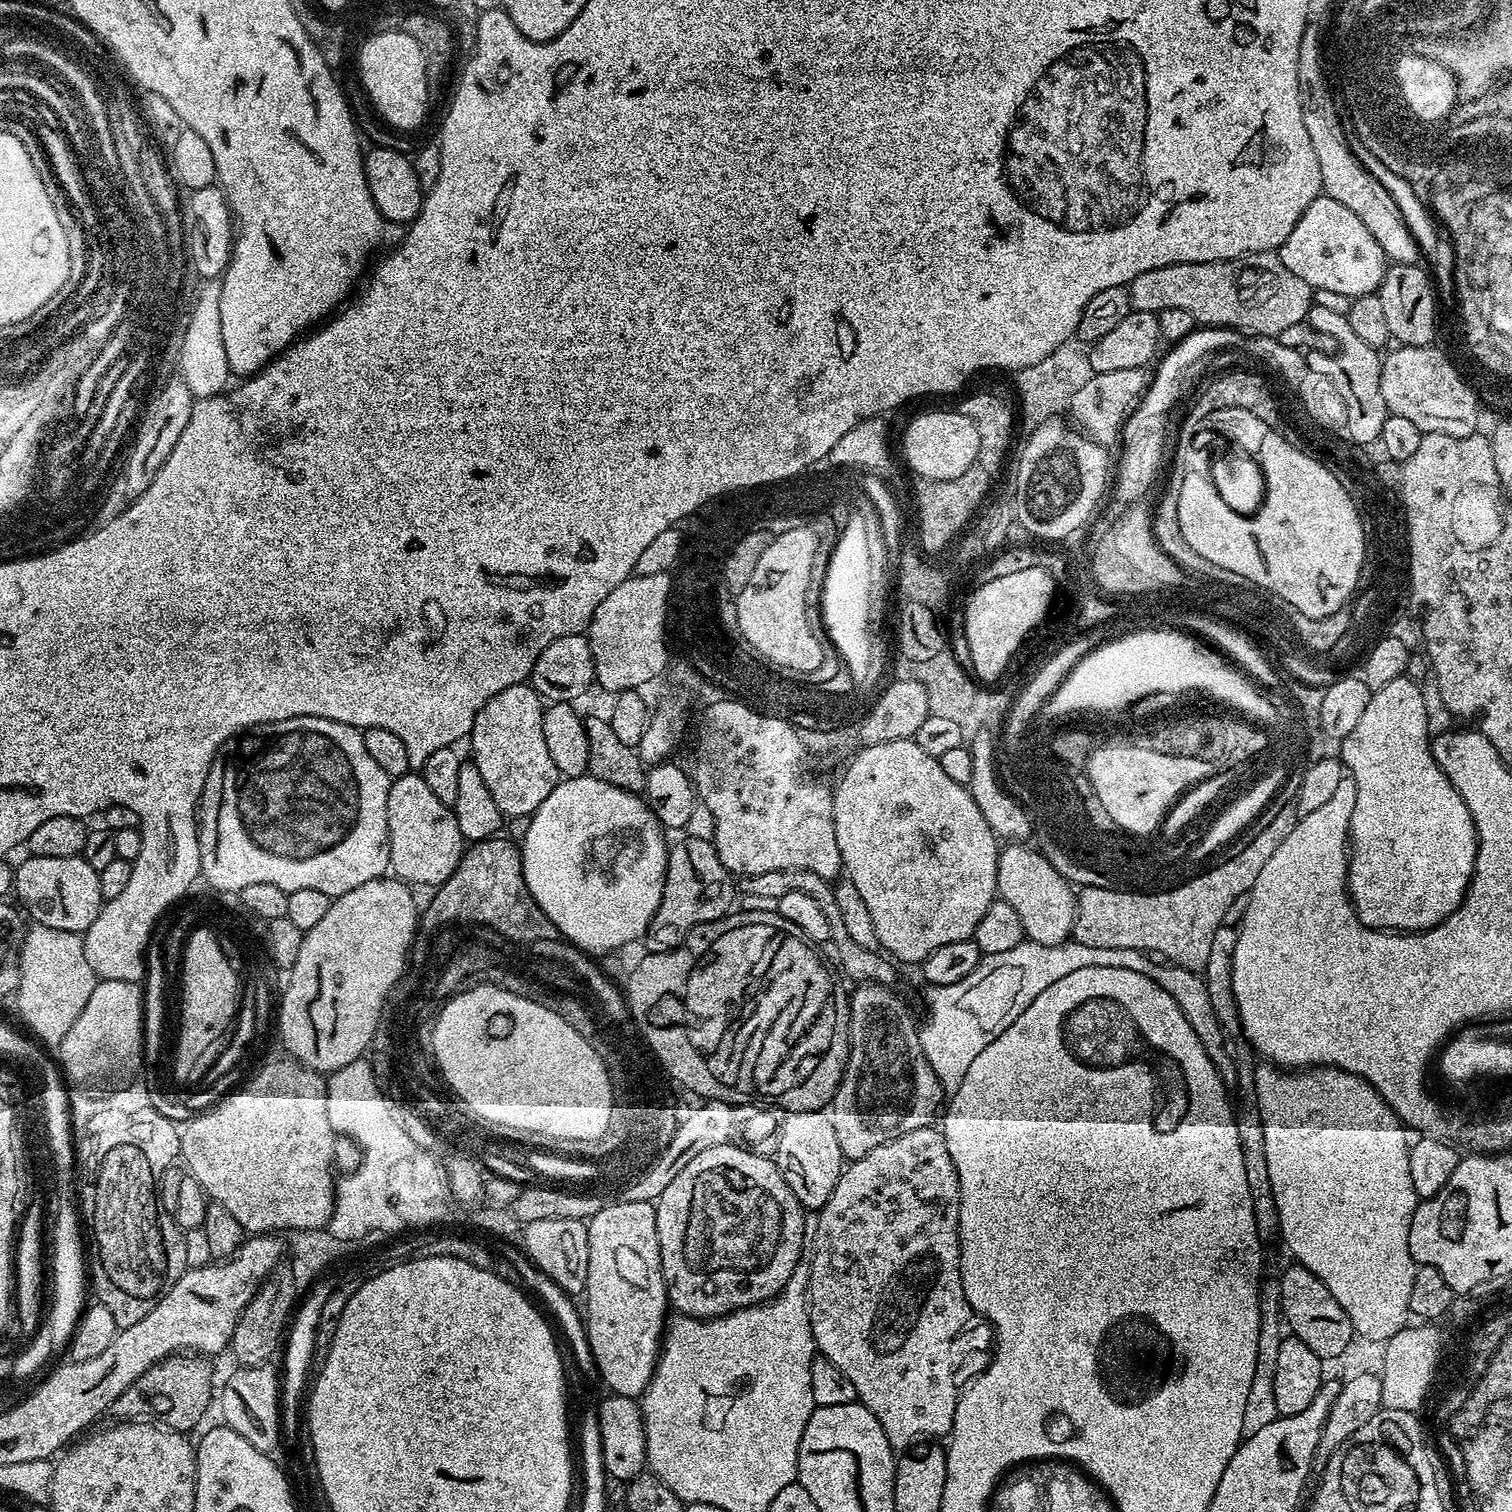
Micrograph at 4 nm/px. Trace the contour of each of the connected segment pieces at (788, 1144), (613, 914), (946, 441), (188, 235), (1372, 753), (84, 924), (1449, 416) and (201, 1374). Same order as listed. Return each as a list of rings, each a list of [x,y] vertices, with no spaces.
[[[824,1110],[818,1112],[789,1112],[783,1117],[782,1123],[779,1125],[779,1138],[780,1141],[776,1144],[774,1159],[776,1165],[780,1168],[782,1178],[786,1178],[786,1186],[790,1186],[790,1190],[794,1194],[794,1198],[798,1198],[801,1208],[805,1210],[823,1208],[830,1198],[841,1172],[846,1167],[842,1146],[838,1146],[838,1134],[834,1134],[831,1115]]]
[[[587,774],[576,777],[567,777],[560,781],[550,792],[550,796],[542,802],[541,806],[531,816],[530,829],[521,845],[521,860],[523,862],[524,881],[537,904],[537,909],[545,913],[555,925],[557,931],[581,951],[589,954],[608,952],[624,944],[641,939],[648,931],[649,922],[661,902],[664,890],[665,870],[668,864],[668,842],[664,840],[664,828],[660,821],[647,807],[647,803],[635,793],[619,790],[616,786],[602,782]]]
[[[956,410],[924,412],[908,424],[904,432],[904,460],[925,480],[945,480],[966,474],[978,460],[977,431],[974,422]]]
[[[216,184],[205,188],[193,188],[185,196],[188,197],[180,200],[180,217],[186,260],[192,263],[191,271],[197,277],[204,277],[212,282],[223,277],[224,271],[228,269],[228,261],[232,258],[234,217],[228,209],[224,191]]]
[[[1407,676],[1394,678],[1386,686],[1373,691],[1370,702],[1366,702],[1366,711],[1362,719],[1355,724],[1354,730],[1339,745],[1338,756],[1343,761],[1343,766],[1350,773],[1350,778],[1356,787],[1356,801],[1352,811],[1352,821],[1348,827],[1350,833],[1350,851],[1348,854],[1348,894],[1352,898],[1352,909],[1356,916],[1367,928],[1387,930],[1407,934],[1409,932],[1424,932],[1427,928],[1433,928],[1443,922],[1450,914],[1458,910],[1458,906],[1464,900],[1468,892],[1468,883],[1472,880],[1472,872],[1476,868],[1476,850],[1478,837],[1476,823],[1458,790],[1446,778],[1446,774],[1438,766],[1438,762],[1432,753],[1430,735],[1428,736],[1428,704],[1424,701],[1421,685],[1410,682]]]
[[[29,855],[14,868],[14,896],[24,903],[23,911],[33,917],[35,923],[50,926],[54,930],[66,930],[83,934],[94,918],[98,918],[105,903],[100,889],[100,874],[84,860],[83,855],[70,858],[42,858]]]
[[[1396,346],[1387,355],[1380,365],[1380,385],[1382,398],[1386,398],[1386,406],[1391,415],[1414,422],[1421,433],[1470,436],[1477,431],[1476,423],[1482,420],[1480,404],[1476,396],[1470,396],[1468,389],[1457,380],[1447,351],[1436,346]]]
[[[177,1354],[174,1356],[167,1356],[164,1360],[161,1360],[160,1363],[155,1364],[150,1370],[146,1370],[146,1374],[142,1374],[137,1380],[131,1384],[129,1388],[127,1388],[121,1396],[112,1403],[110,1412],[111,1415],[116,1415],[115,1418],[120,1422],[155,1422],[157,1425],[163,1426],[165,1429],[179,1432],[181,1434],[191,1433],[191,1428],[195,1426],[196,1423],[199,1422],[200,1419],[203,1418],[204,1415],[208,1412],[208,1407],[213,1407],[214,1404],[214,1385],[212,1382],[212,1372],[213,1365],[209,1363],[207,1359],[203,1355],[200,1354]]]

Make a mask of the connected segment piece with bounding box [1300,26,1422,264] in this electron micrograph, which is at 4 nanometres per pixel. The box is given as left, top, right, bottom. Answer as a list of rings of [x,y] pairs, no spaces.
[[[1309,26],[1304,32],[1300,47],[1300,101],[1302,102],[1302,122],[1310,142],[1314,142],[1314,155],[1318,157],[1318,170],[1322,170],[1323,195],[1342,202],[1346,210],[1351,210],[1370,230],[1374,242],[1382,246],[1385,261],[1392,264],[1420,264],[1422,251],[1410,232],[1401,210],[1391,197],[1389,190],[1354,156],[1348,148],[1346,135],[1342,132],[1336,97],[1316,72],[1316,44],[1313,41],[1317,29]]]

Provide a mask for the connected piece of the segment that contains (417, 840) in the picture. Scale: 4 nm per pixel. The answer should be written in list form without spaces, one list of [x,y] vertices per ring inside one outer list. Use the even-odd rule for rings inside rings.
[[[409,770],[405,776],[393,779],[386,802],[386,818],[390,846],[388,863],[391,871],[405,884],[439,886],[454,874],[466,847],[464,835],[458,830],[451,807],[438,802],[419,771]]]

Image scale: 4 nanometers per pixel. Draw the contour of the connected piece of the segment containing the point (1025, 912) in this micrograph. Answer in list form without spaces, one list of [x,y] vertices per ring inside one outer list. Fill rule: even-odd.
[[[1012,842],[1001,851],[998,862],[998,878],[996,879],[999,899],[1010,902],[1010,906],[1014,906],[1014,910],[1018,910],[1018,918],[1022,918],[1024,935],[1027,939],[1046,946],[1065,943],[1072,935],[1077,893],[1070,881],[1044,857],[1043,852],[1035,847],[1027,848],[1028,846],[1024,842]]]

